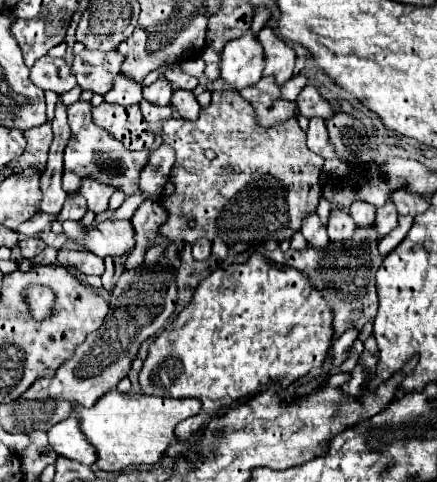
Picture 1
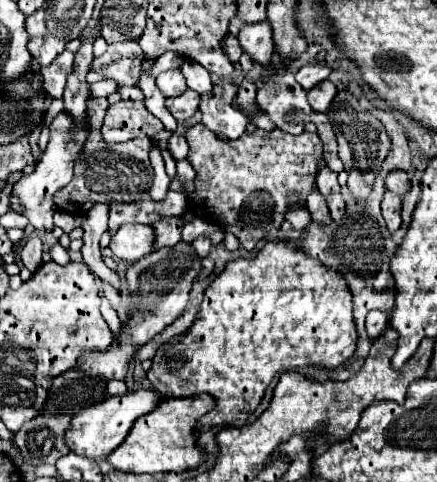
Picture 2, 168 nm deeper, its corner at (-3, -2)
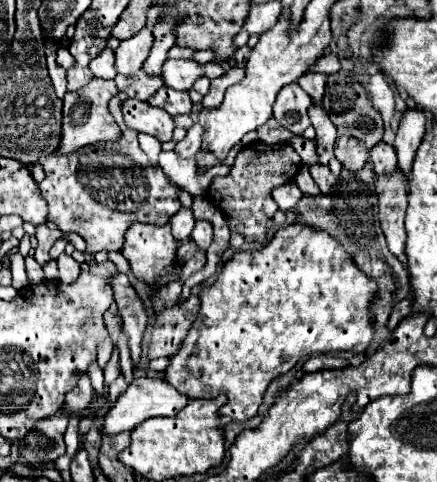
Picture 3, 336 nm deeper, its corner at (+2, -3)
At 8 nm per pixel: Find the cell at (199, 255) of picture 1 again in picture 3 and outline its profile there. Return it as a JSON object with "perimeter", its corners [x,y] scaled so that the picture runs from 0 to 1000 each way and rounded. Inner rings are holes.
{"perimeter":[[[449,459],[444,479],[439,479],[439,496],[458,517],[476,517],[476,508],[485,500],[485,463],[481,459]]]}

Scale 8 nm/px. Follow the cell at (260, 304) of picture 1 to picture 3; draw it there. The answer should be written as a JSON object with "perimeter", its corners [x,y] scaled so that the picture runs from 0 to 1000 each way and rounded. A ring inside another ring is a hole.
{"perimeter":[[[673,463],[673,467],[654,467],[645,475],[632,479],[627,496],[604,508],[600,517],[590,521],[545,521],[535,525],[535,533],[526,541],[513,546],[499,579],[458,604],[458,641],[455,656],[462,656],[462,666],[471,666],[481,678],[462,678],[462,699],[444,724],[444,732],[430,741],[430,745],[394,745],[389,749],[389,761],[375,770],[375,786],[403,803],[412,815],[430,820],[435,828],[444,824],[499,824],[503,815],[522,820],[522,828],[531,836],[540,836],[545,853],[554,853],[554,873],[581,865],[590,857],[590,844],[600,840],[600,824],[604,824],[604,811],[609,803],[618,799],[618,790],[645,774],[659,774],[686,745],[700,745],[705,737],[714,732],[751,732],[751,728],[805,728],[805,732],[833,732],[856,699],[856,678],[851,678],[851,645],[842,645],[851,620],[860,616],[865,608],[865,591],[842,575],[833,571],[833,562],[824,562],[805,537],[805,529],[796,529],[787,521],[787,512],[778,512],[778,504],[769,504],[769,496],[760,496],[760,488],[751,488],[746,479],[723,479],[705,467],[686,467],[686,463]]]}

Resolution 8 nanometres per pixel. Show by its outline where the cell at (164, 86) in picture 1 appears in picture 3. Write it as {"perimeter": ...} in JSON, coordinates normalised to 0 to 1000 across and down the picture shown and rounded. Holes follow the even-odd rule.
{"perimeter":[[[384,122],[371,135],[371,156],[375,172],[403,189],[430,189],[449,164],[476,160],[494,164],[513,156],[513,139],[494,127],[481,127],[471,135],[458,135],[444,122]]]}

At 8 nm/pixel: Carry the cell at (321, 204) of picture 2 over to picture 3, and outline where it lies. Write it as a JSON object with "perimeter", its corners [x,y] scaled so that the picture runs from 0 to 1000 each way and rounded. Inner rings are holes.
{"perimeter":[[[691,342],[691,346],[686,346],[686,363],[677,363],[677,384],[686,388],[686,396],[691,396],[691,400],[705,400],[705,405],[728,405],[728,400],[732,400],[732,392],[723,388],[719,371],[709,367],[709,359],[705,359],[705,346],[700,346],[700,342]]]}

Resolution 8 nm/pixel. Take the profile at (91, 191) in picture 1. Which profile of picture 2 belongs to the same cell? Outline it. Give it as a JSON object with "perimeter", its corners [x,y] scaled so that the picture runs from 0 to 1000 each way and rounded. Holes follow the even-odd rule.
{"perimeter":[[[213,423],[208,436],[199,444],[190,444],[185,469],[190,469],[195,485],[190,485],[185,527],[190,527],[190,539],[204,552],[204,560],[213,560],[227,577],[254,585],[263,598],[272,598],[268,568],[236,548],[236,535],[227,523],[231,485],[245,477],[245,452],[249,452],[249,432],[240,423]]]}

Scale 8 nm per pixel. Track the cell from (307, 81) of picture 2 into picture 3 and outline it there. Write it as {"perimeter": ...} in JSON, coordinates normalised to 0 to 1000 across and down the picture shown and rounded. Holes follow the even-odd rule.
{"perimeter":[[[737,114],[719,135],[714,135],[714,147],[728,147],[728,151],[746,151],[746,156],[755,156],[755,151],[769,151],[769,147],[778,147],[778,127],[769,122],[769,114]]]}

